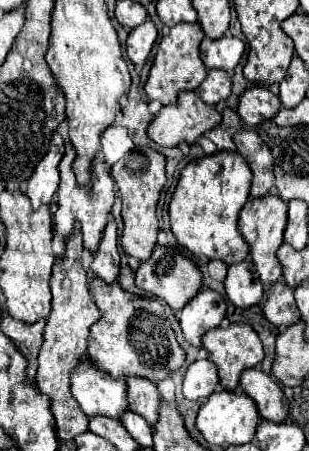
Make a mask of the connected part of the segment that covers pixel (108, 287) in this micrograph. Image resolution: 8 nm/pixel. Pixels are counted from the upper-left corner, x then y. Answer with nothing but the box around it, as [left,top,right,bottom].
[89,221,185,383]

